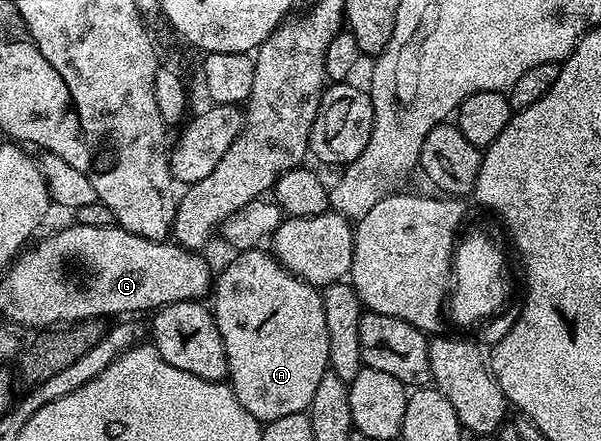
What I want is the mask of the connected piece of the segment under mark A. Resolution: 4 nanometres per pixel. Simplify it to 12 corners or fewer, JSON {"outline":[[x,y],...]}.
{"outline":[[261,247],[212,284],[230,389],[306,412],[330,367],[321,291]]}

